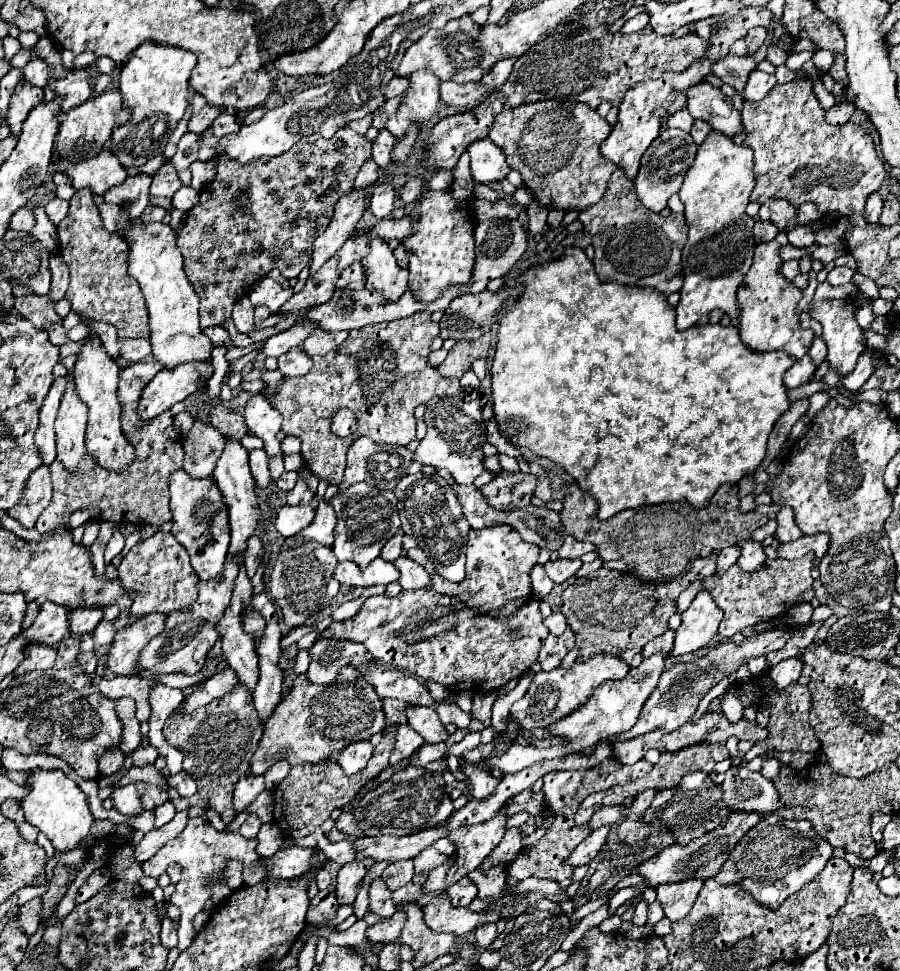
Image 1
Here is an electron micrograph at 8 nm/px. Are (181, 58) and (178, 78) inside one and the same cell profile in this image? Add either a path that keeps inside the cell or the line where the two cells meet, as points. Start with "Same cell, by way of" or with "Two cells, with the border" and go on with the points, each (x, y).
Same cell, by way of (175, 67)

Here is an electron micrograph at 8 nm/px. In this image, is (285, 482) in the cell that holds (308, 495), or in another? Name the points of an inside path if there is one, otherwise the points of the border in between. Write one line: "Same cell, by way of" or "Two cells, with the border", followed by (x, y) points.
Two cells, with the border (287, 492), (290, 492), (292, 491), (292, 489), (294, 489), (296, 483), (298, 482), (298, 479), (300, 478)

